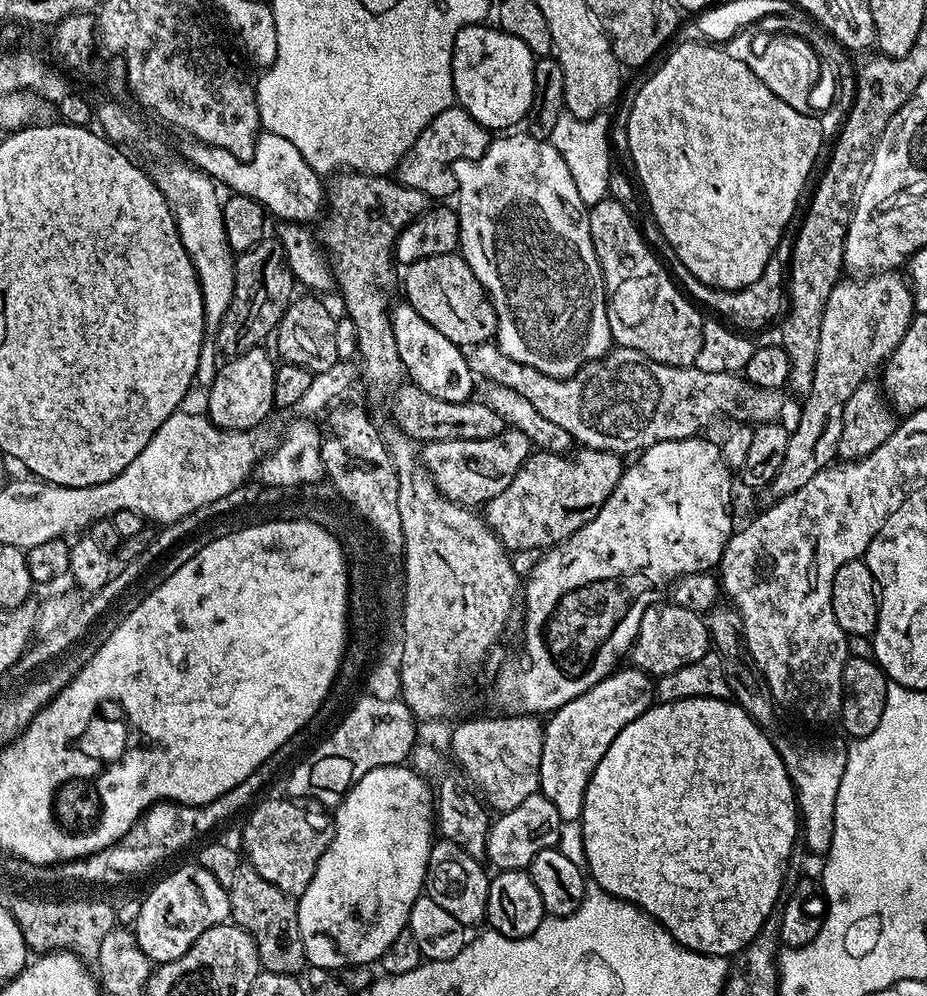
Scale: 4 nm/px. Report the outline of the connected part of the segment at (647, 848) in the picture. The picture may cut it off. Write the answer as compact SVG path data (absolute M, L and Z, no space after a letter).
M705 696L699 700L679 700L665 704L656 702L640 717L630 722L610 743L606 754L603 754L602 760L598 762L589 785L586 786L578 827L582 841L582 860L586 865L587 875L595 887L618 897L619 900L637 904L642 911L649 912L683 948L707 956L732 958L755 936L765 931L767 924L764 923L767 922L772 907L773 912L777 907L785 869L780 864L779 866L772 864L771 856L783 861L791 854L791 848L798 839L798 813L792 779L782 762L780 751L776 749L770 736L768 740L769 733L757 725L739 704L728 703L727 699L711 700Z

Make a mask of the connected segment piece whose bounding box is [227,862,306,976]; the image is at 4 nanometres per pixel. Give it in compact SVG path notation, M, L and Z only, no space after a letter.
M247 862L241 863L235 875L234 886L230 886L227 890L232 911L231 923L237 924L250 934L250 938L254 938L261 969L287 976L303 973L306 961L302 934L298 930L296 900L278 890L278 886L266 882L266 878L262 878L262 874L258 874L258 870L254 870Z

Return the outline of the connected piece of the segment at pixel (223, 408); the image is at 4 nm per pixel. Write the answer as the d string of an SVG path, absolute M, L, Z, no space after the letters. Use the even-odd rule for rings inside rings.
M263 347L251 348L241 356L225 359L225 364L217 370L216 381L208 392L206 415L218 427L227 428L230 432L257 428L274 412L274 374L277 365L272 364L273 357L268 357L264 351Z

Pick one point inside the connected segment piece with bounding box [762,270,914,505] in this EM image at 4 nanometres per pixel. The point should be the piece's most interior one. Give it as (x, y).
(865, 318)

